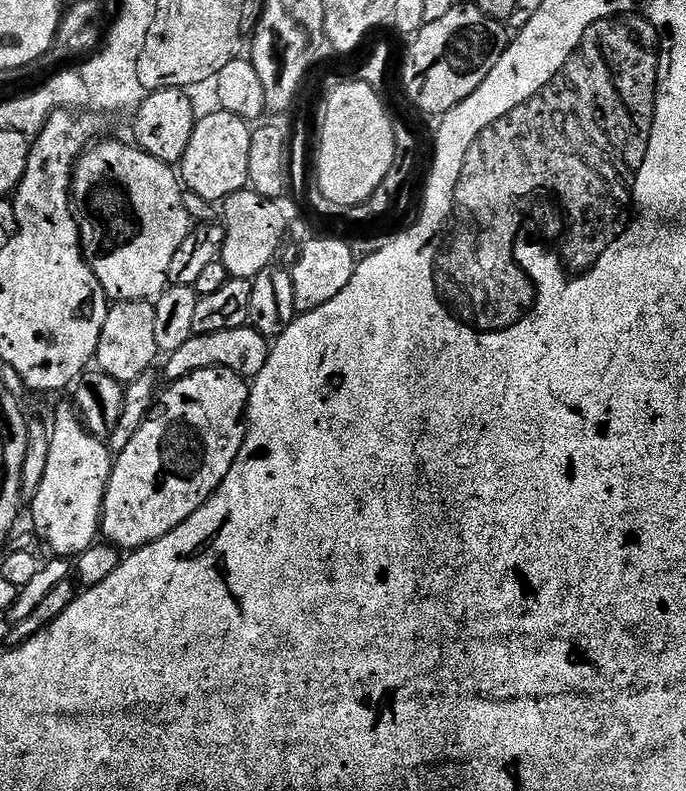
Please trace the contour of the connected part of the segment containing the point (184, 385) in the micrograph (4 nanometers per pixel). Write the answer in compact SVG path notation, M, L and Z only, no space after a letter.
M229 368L198 370L181 380L173 380L160 396L160 401L148 412L140 429L128 440L128 445L115 457L108 489L104 495L102 536L107 543L121 550L135 550L152 544L170 534L198 506L202 506L222 486L222 478L230 474L238 450L242 450L246 431L246 413L250 384Z

